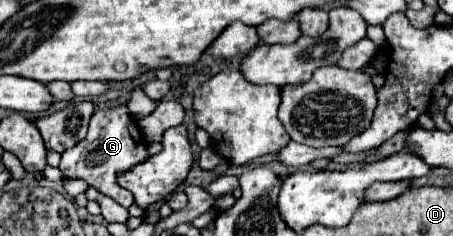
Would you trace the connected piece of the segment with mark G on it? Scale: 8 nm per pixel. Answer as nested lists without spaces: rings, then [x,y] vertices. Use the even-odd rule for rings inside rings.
[[[124,103],[118,107],[94,111],[86,139],[82,139],[78,145],[74,145],[72,149],[66,149],[62,153],[60,171],[64,173],[64,179],[84,179],[88,185],[92,185],[100,193],[112,197],[122,207],[130,207],[134,203],[132,195],[116,183],[116,173],[124,171],[124,169],[132,169],[134,165],[142,163],[146,157],[148,157],[146,141],[144,141],[140,129],[136,127],[134,119],[130,117],[128,105]]]

